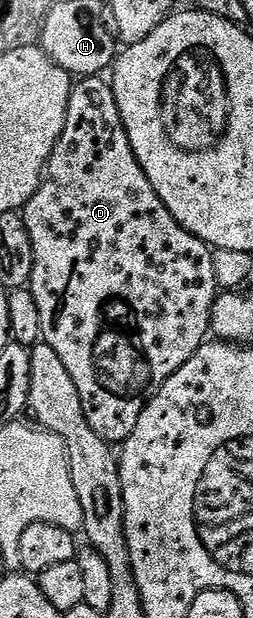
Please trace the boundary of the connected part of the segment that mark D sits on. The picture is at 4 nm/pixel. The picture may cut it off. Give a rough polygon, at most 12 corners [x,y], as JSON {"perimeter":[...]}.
{"perimeter":[[101,76],[25,205],[41,337],[124,444],[211,334],[214,251]]}

